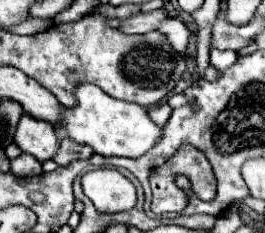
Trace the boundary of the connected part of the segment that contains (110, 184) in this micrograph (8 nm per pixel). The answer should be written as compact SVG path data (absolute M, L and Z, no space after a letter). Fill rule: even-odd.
M89 170L81 184L99 212L123 212L135 206L135 186L117 170Z

